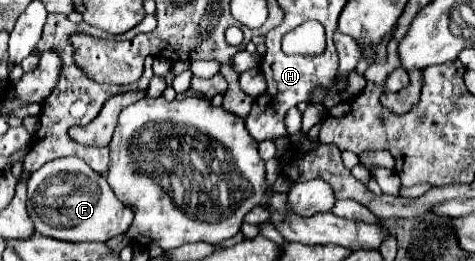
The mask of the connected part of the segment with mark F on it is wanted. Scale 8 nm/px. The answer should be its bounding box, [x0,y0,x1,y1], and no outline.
[27,156,133,242]

